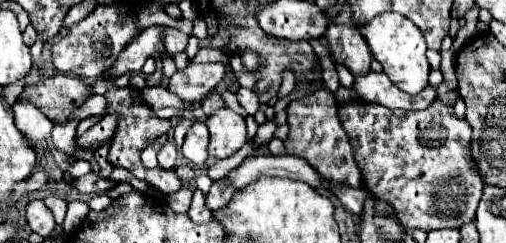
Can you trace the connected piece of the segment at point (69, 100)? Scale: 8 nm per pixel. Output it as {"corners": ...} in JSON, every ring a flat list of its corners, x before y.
{"corners":[[59,74,35,86,25,86,19,100,33,102,53,124,63,124,87,100,89,88,81,78]]}

